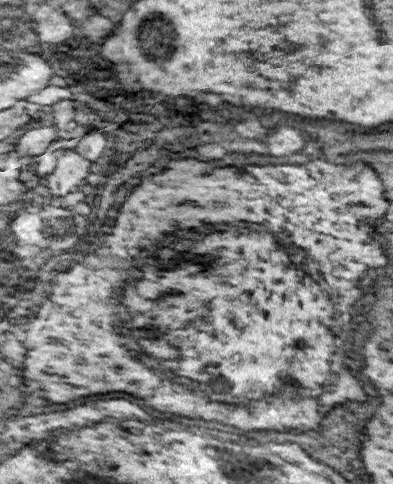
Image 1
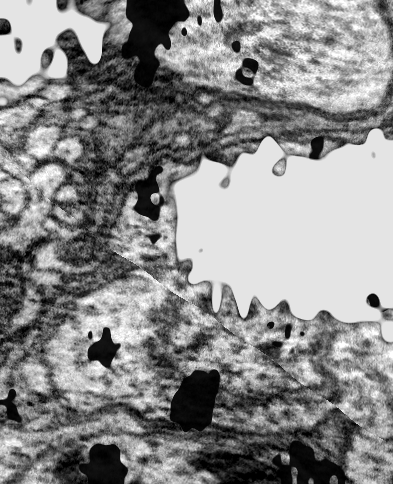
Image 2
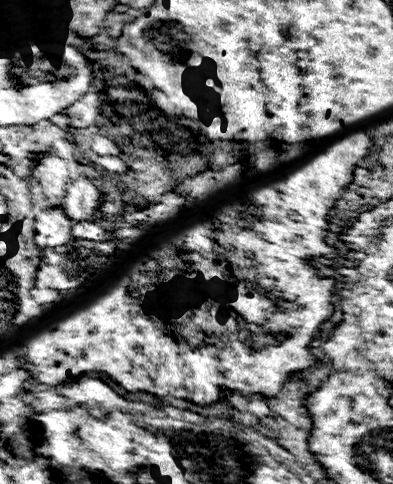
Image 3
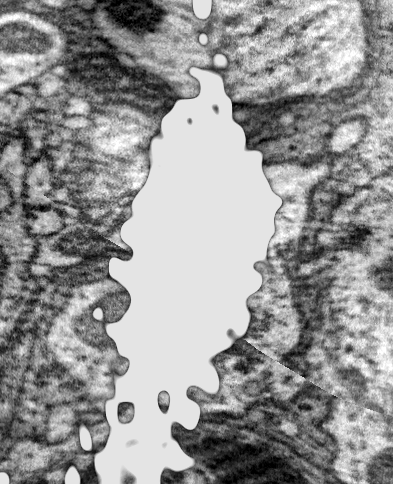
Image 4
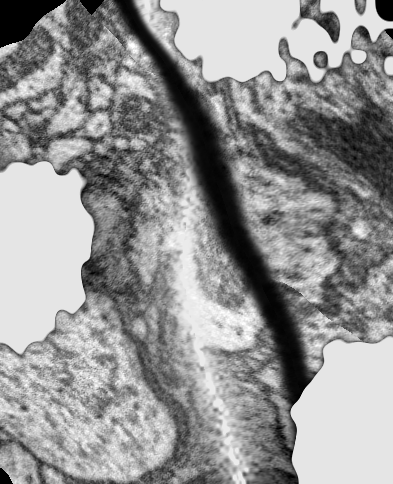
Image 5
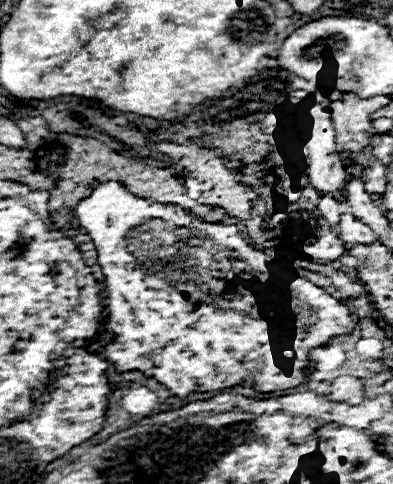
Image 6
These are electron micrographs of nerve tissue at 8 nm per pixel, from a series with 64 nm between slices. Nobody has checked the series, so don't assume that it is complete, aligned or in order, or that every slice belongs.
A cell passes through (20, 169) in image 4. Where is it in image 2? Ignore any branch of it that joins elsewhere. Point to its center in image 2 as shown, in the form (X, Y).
(41, 139)

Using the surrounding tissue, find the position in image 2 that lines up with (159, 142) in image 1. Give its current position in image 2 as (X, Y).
(139, 134)

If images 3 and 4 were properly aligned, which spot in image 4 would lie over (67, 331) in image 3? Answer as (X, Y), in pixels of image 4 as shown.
(101, 369)

